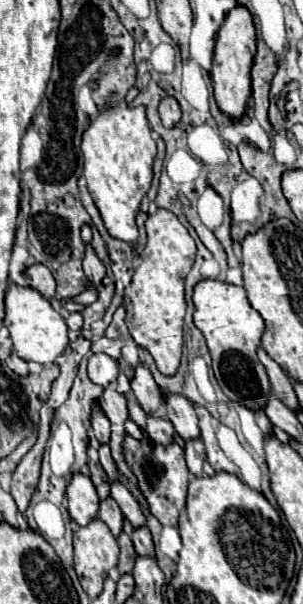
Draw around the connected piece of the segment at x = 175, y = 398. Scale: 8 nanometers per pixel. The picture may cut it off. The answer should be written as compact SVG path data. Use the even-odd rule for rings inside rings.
M169 395L165 399L165 407L167 407L167 417L173 423L175 431L185 439L185 441L193 441L201 437L199 431L199 421L197 421L197 413L193 409L193 403L187 401L181 395Z

